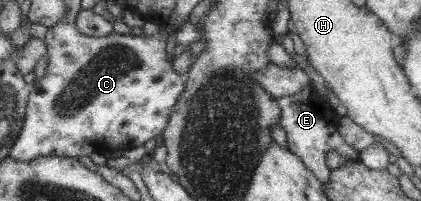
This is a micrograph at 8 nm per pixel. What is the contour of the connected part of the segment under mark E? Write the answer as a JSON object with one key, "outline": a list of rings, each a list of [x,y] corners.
{"outline":[[[307,84],[297,93],[283,96],[276,99],[276,104],[280,106],[279,126],[283,128],[286,134],[287,149],[292,151],[304,165],[316,176],[323,185],[330,175],[330,169],[327,164],[327,155],[329,152],[343,154],[348,159],[357,161],[360,157],[360,151],[347,145],[343,138],[337,133],[337,123],[339,117],[333,111],[333,105],[321,93],[315,91],[314,87]]]}

